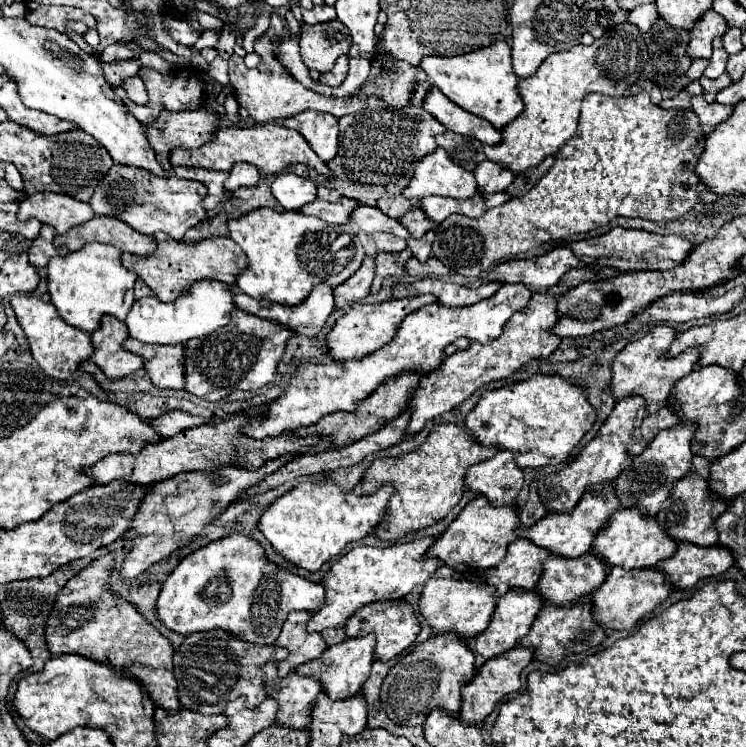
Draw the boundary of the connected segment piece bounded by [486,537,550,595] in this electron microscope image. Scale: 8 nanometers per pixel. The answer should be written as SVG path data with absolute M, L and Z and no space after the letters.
M520 537L518 541L512 541L512 545L508 545L508 553L498 567L486 569L486 581L496 585L498 595L504 595L514 587L534 589L542 575L542 563L548 555L548 549Z

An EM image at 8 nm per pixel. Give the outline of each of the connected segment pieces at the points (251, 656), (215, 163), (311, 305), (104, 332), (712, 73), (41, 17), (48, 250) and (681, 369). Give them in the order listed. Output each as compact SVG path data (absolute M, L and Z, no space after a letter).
M212 629L192 633L174 653L174 677L178 681L180 703L186 709L194 709L202 715L222 713L226 703L246 695L246 705L260 705L266 695L266 677L262 673L268 661L282 661L288 657L286 647L278 645L256 645L242 641L230 631Z
M264 123L264 125L254 125L254 127L226 127L218 129L208 143L204 143L198 149L172 149L170 153L170 163L176 165L190 165L190 167L204 167L204 169L214 169L214 171L230 171L234 163L252 163L264 173L280 173L288 163L304 163L312 169L316 169L322 175L332 175L330 169L326 167L320 157L312 151L312 147L304 141L304 137L292 129L286 129L276 123Z
M316 285L310 295L294 307L276 305L272 301L254 301L244 293L236 293L236 307L258 317L268 317L302 335L318 335L334 311L334 287Z
M104 315L100 331L92 333L94 353L90 361L94 361L110 379L120 379L124 375L130 375L142 369L144 365L142 357L124 349L124 341L128 337L130 335L126 323L112 315Z
M716 37L716 41L712 45L714 45L714 53L710 57L710 63L708 63L704 75L710 77L710 79L716 79L716 77L720 77L726 71L726 61L728 61L730 55L722 47L722 37Z
M44 5L44 7L38 7L38 9L34 9L34 11L28 11L26 19L28 19L32 25L56 29L56 31L60 31L60 33L70 35L72 41L80 43L80 47L82 47L84 51L92 53L94 49L84 41L84 37L76 35L76 33L70 31L70 29L64 29L64 21L68 21L68 19L80 19L80 21L86 21L86 17L80 15L80 13L82 13L80 9L70 9L70 7L64 9L64 7L52 7L52 5L48 7L48 5Z
M42 225L40 235L32 241L32 247L30 247L30 263L32 263L34 267L42 269L42 267L48 265L48 261L50 261L54 255L64 253L64 251L56 249L56 247L52 245L54 235L56 235L56 231L54 231L50 225Z
M656 325L652 331L648 331L642 339L628 343L614 359L612 363L612 391L616 399L624 399L630 395L640 395L646 401L646 411L640 411L640 417L644 417L646 413L652 415L658 409L668 405L668 397L672 391L672 385L688 375L692 369L698 367L698 359L700 359L700 349L698 347L690 347L686 351L682 351L676 357L668 355L668 347L672 345L674 337L676 337L676 329L668 327L668 325Z

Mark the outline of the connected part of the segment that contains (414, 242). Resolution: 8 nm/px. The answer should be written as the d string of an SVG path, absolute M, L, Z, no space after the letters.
M410 237L408 239L408 249L412 249L414 257L418 261L428 261L430 257L430 251L432 251L432 245L422 237L422 239L416 239L416 237Z

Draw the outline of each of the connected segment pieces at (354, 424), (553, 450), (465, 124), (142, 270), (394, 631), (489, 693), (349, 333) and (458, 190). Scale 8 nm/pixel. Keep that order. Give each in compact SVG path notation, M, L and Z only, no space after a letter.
M404 371L400 373L398 377L392 377L390 381L384 381L370 397L362 399L358 405L356 405L356 411L338 411L338 413L328 413L324 415L316 425L312 427L304 427L304 429L298 429L298 431L292 431L294 435L298 437L308 437L308 435L332 435L336 437L336 447L344 447L344 445L350 445L358 439L362 439L364 435L370 435L374 431L378 431L380 427L384 427L386 423L390 423L392 419L396 419L410 403L410 397L412 393L416 391L416 387L420 385L420 379L424 377L424 373L412 373L412 371Z
M532 375L526 381L518 381L494 391L484 391L480 395L478 405L468 413L466 427L480 439L482 445L498 445L500 449L514 451L514 461L524 467L544 467L544 465L558 465L564 461L572 449L580 443L584 433L588 433L598 419L598 411L592 409L592 403L588 401L586 389L570 383L564 377L554 375Z
M432 87L426 93L424 109L428 113L432 113L442 125L446 125L446 129L450 129L454 133L476 137L478 141L488 143L488 145L494 145L502 139L500 131L496 131L486 119L480 119L478 115L472 115L472 113L464 111L462 107L454 105L436 87Z
M156 233L154 239L158 247L152 255L138 257L130 253L122 253L122 265L134 271L138 279L142 279L154 291L154 295L164 303L174 301L178 293L182 293L200 279L216 279L230 285L230 289L234 289L236 273L240 273L240 269L244 269L246 265L244 251L232 241L232 237L208 237L196 243L186 243L186 241L174 241L166 233Z
M404 599L376 601L370 605L364 605L346 621L346 635L348 637L362 637L368 633L376 635L376 655L378 655L378 659L384 661L384 659L392 659L392 657L400 655L402 651L406 651L414 643L414 639L420 633L420 623L418 623L418 617L416 617L412 605L408 605Z
M514 647L490 661L486 661L480 669L478 669L478 677L474 677L466 689L462 689L462 709L458 713L458 717L464 723L482 723L492 709L496 707L496 703L506 697L508 693L516 693L520 689L520 671L534 659L534 649L532 647Z
M418 295L418 297L408 297L408 299L390 299L384 303L376 303L376 305L362 305L362 303L354 303L334 325L334 329L326 335L326 351L332 355L332 359L336 361L352 361L352 359L364 359L366 355L370 355L372 351L380 349L382 345L386 345L396 329L400 327L402 319L428 305L434 303L436 297L430 295Z
M434 149L424 155L414 169L414 177L402 191L406 199L424 199L430 195L468 199L476 193L476 181L470 171L456 165L444 149Z

